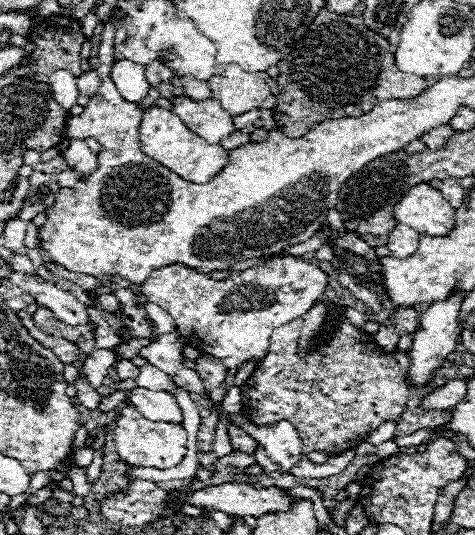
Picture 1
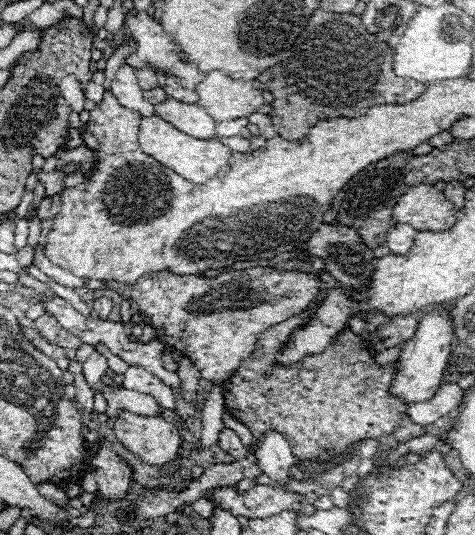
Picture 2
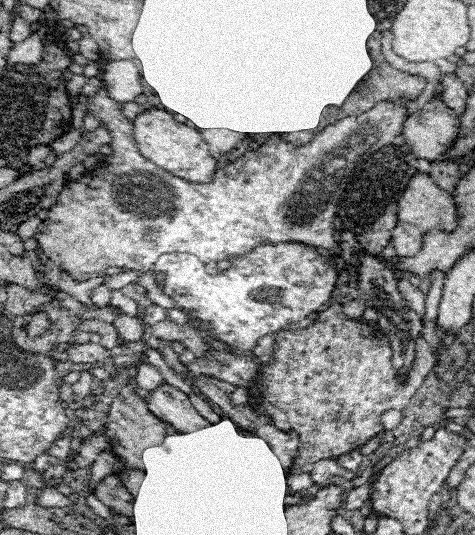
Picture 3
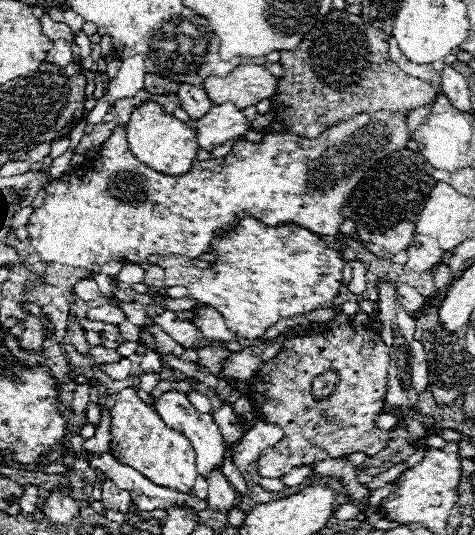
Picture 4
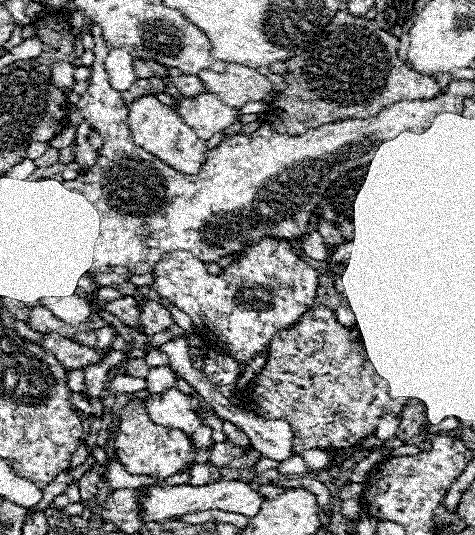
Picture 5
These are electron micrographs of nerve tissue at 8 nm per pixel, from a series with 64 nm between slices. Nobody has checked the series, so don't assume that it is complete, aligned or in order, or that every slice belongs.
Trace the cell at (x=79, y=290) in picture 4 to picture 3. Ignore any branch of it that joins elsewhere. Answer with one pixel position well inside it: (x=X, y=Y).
(x=101, y=296)

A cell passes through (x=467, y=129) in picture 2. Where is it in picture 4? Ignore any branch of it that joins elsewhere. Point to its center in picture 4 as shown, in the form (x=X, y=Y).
(x=455, y=86)

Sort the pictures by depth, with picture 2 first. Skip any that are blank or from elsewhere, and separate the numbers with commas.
2, 1, 5, 3, 4

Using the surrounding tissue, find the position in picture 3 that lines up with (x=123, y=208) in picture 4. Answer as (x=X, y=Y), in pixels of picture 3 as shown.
(x=140, y=213)

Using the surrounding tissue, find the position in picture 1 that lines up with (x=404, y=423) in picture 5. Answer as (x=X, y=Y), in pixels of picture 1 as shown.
(x=403, y=424)

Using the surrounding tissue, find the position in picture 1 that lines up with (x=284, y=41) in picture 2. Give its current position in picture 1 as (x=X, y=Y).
(x=290, y=39)

